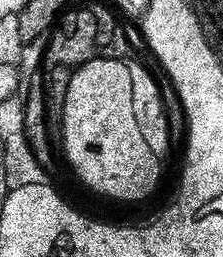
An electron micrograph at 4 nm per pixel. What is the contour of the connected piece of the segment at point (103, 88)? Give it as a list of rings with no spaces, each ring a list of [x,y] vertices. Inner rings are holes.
[[[98,58],[89,60],[83,66],[74,67],[69,80],[69,92],[65,92],[65,104],[63,105],[63,120],[61,131],[63,130],[63,150],[67,153],[67,162],[71,165],[71,170],[92,190],[95,194],[100,194],[103,198],[112,198],[115,202],[139,202],[142,198],[147,198],[159,186],[159,158],[155,155],[153,147],[147,143],[147,138],[143,135],[143,130],[139,127],[139,118],[135,115],[135,82],[131,79],[131,70],[128,63],[122,58]]]

